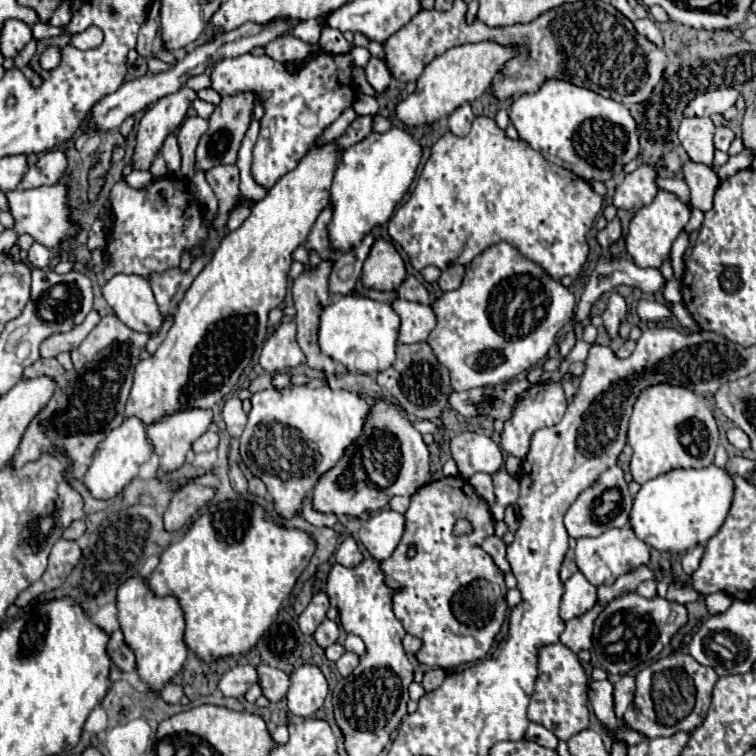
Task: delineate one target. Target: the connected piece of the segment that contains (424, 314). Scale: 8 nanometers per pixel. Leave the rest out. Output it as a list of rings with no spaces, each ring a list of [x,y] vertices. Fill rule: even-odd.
[[[398,298],[392,302],[392,308],[402,320],[402,326],[400,326],[400,342],[402,344],[424,342],[436,326],[436,316],[430,306]]]

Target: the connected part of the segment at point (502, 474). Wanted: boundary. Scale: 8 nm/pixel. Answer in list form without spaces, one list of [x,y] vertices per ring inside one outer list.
[[[502,468],[492,476],[492,482],[494,482],[494,494],[496,494],[496,502],[492,506],[492,516],[494,516],[494,520],[504,520],[506,506],[516,504],[516,500],[518,500],[518,480]]]

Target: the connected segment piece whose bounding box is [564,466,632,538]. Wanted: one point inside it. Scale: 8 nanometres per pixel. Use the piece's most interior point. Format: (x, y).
(583, 518)

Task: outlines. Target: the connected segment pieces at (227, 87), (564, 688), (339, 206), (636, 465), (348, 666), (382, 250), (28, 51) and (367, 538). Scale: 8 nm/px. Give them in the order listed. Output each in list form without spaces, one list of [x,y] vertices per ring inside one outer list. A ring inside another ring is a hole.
[[[352,46],[352,50],[344,54],[320,52],[296,72],[288,72],[282,62],[276,62],[268,56],[252,54],[226,58],[212,68],[212,88],[222,98],[252,92],[254,102],[262,102],[264,106],[252,160],[252,174],[258,184],[270,190],[284,174],[298,166],[298,162],[316,144],[324,128],[328,128],[354,102],[352,68],[364,68],[368,60],[370,52],[366,48]]]
[[[560,642],[544,646],[538,656],[538,680],[528,704],[528,720],[546,726],[558,740],[568,740],[572,734],[590,725],[587,690],[588,678],[578,656]]]
[[[390,128],[384,134],[372,132],[364,140],[356,142],[354,146],[350,146],[342,152],[340,162],[336,166],[336,172],[334,172],[332,188],[330,188],[330,198],[332,198],[334,212],[332,212],[332,220],[328,224],[328,238],[330,238],[330,248],[332,250],[346,252],[346,250],[356,248],[362,242],[362,238],[372,232],[374,226],[380,226],[380,224],[390,220],[396,204],[404,198],[404,194],[408,192],[408,188],[410,188],[410,184],[416,176],[420,154],[422,154],[420,146],[402,128]]]
[[[652,386],[638,396],[630,418],[628,444],[634,450],[630,462],[632,478],[642,484],[674,468],[706,468],[714,462],[718,440],[718,426],[706,400],[682,386]]]
[[[346,652],[346,654],[336,662],[336,666],[338,666],[338,672],[346,678],[346,676],[350,676],[350,672],[358,666],[358,656],[356,656],[354,652]]]
[[[378,238],[364,262],[362,284],[368,290],[396,290],[406,278],[406,266],[396,246]]]
[[[32,39],[26,46],[20,51],[20,53],[14,58],[14,65],[17,68],[22,68],[26,66],[33,55],[36,52],[37,41]]]
[[[380,510],[360,528],[358,536],[376,560],[386,560],[398,546],[404,530],[404,516],[394,510]]]

